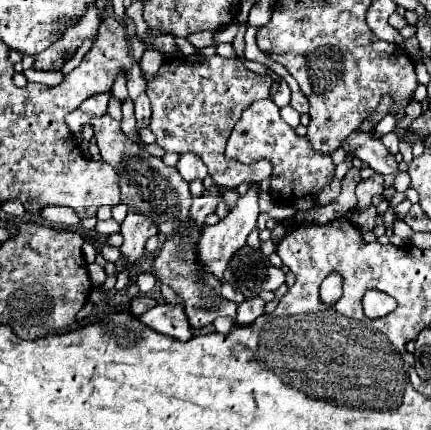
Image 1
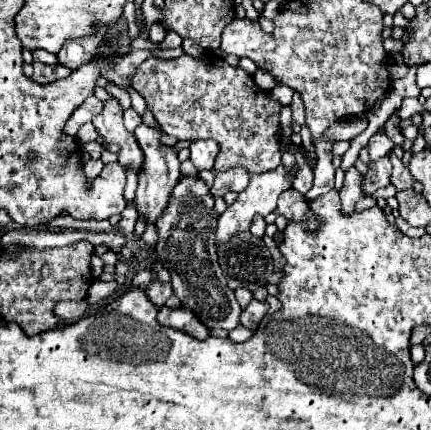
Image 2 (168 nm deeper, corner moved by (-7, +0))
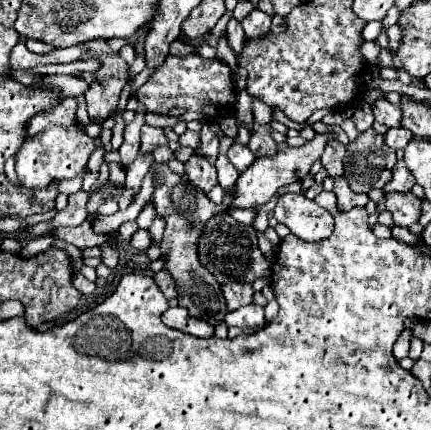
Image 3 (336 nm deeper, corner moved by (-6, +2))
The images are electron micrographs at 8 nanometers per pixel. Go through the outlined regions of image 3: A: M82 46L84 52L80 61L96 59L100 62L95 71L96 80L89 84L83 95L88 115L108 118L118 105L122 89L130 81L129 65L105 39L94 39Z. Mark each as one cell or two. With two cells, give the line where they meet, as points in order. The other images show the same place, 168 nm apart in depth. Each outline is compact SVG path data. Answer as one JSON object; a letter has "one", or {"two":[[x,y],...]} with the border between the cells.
{"A":"one"}

